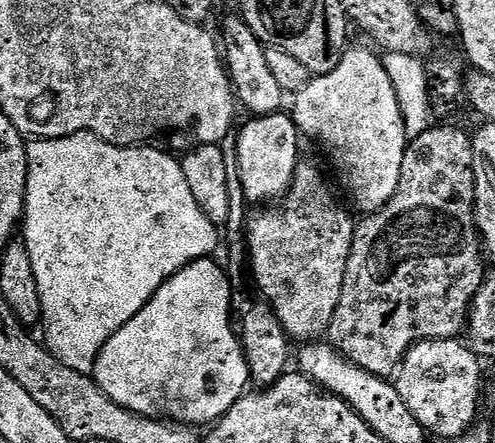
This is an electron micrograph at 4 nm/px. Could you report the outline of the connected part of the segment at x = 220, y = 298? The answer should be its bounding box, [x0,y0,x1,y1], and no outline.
[94,258,250,426]

